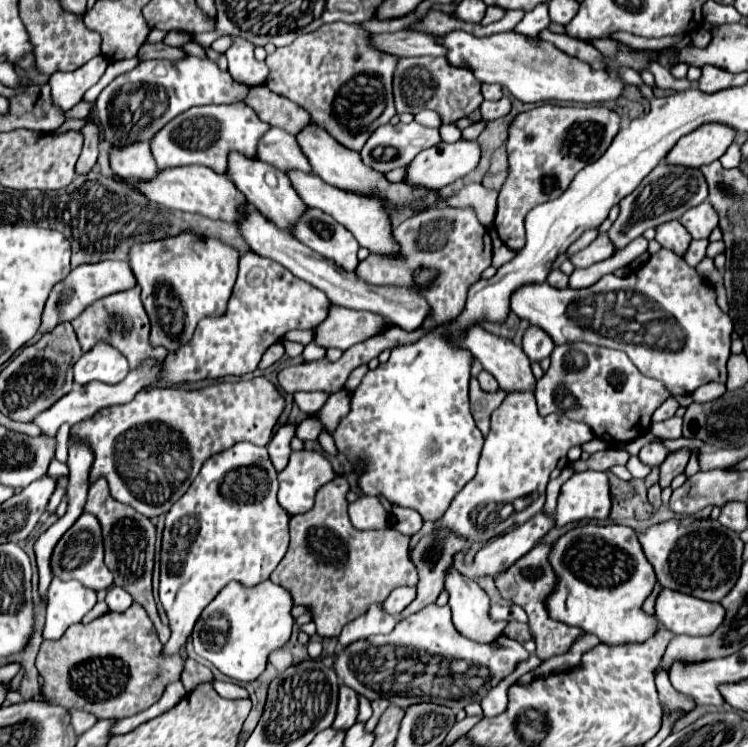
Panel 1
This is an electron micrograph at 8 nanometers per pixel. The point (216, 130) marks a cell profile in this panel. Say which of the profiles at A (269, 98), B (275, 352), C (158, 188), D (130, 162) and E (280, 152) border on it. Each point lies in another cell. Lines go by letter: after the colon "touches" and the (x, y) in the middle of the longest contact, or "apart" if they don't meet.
A: touches (257, 113)
B: apart
C: touches (195, 164)
D: touches (153, 157)
E: touches (260, 140)

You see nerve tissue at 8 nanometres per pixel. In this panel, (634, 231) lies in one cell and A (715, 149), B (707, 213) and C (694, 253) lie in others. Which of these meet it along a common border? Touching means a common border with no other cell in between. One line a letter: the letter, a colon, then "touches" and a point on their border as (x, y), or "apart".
A: touches (680, 165)
B: touches (689, 208)
C: apart

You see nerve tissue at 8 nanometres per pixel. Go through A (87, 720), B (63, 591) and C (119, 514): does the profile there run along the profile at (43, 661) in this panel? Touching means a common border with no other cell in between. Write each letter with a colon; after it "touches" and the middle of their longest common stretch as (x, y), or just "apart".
A: touches (85, 711)
B: touches (63, 633)
C: touches (151, 621)

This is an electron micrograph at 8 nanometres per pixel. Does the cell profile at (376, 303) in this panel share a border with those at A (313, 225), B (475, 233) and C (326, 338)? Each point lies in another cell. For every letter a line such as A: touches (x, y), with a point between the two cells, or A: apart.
A: touches (321, 254)
B: touches (398, 287)
C: touches (363, 310)

